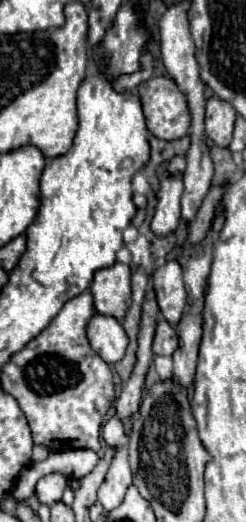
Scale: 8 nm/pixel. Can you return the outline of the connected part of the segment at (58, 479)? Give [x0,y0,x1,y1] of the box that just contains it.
[36,474,68,504]

